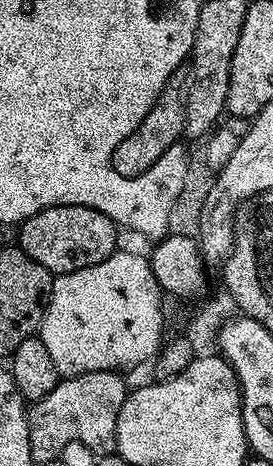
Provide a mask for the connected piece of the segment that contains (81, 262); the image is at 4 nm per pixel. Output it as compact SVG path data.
M53 206L44 208L36 216L25 218L17 227L18 242L17 249L23 250L32 260L36 260L44 268L48 268L50 273L57 276L76 272L80 268L88 268L92 264L100 264L108 255L119 249L118 242L119 227L104 212L96 212L96 208L84 208L83 206Z

